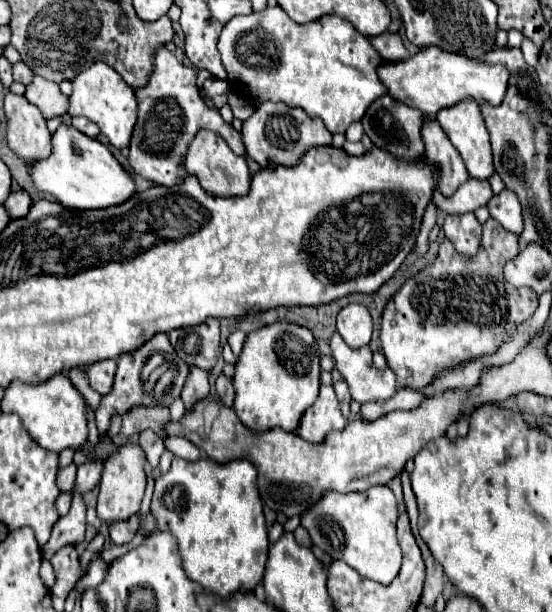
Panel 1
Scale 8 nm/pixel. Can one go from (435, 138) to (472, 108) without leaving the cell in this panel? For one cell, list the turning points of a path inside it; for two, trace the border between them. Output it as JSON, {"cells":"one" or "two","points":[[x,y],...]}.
{"cells":"two","points":[[437,121],[450,139],[450,142],[454,145],[454,148],[460,153],[468,169],[469,177]]}

